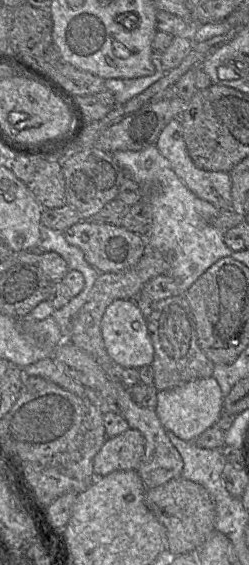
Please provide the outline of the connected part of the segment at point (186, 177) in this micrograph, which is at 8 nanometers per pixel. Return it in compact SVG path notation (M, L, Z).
M173 118L159 134L156 147L160 153L170 162L171 168L179 179L199 198L212 203L219 209L232 207L231 176L226 171L209 171L197 167L188 154L183 138L183 129L180 119Z

